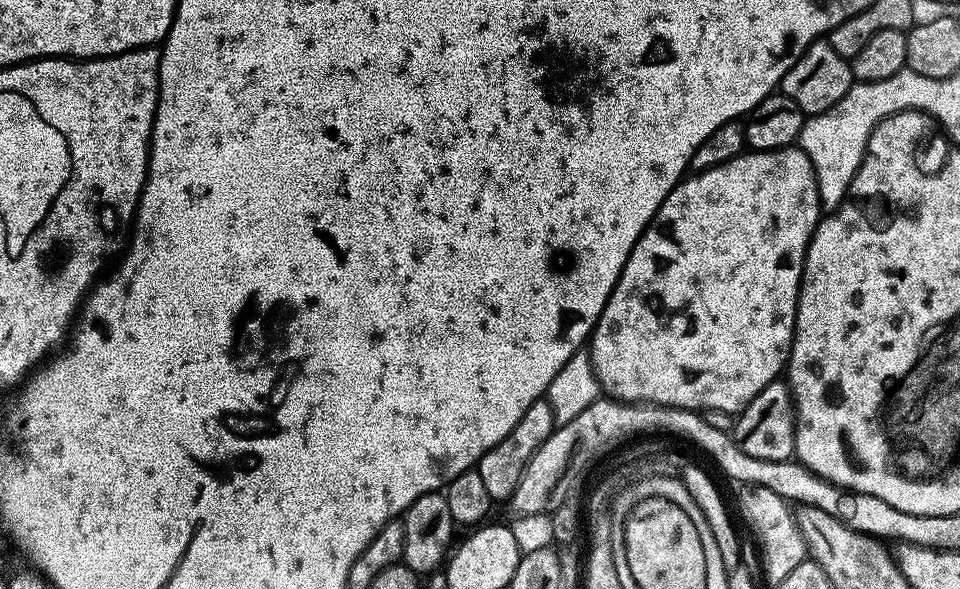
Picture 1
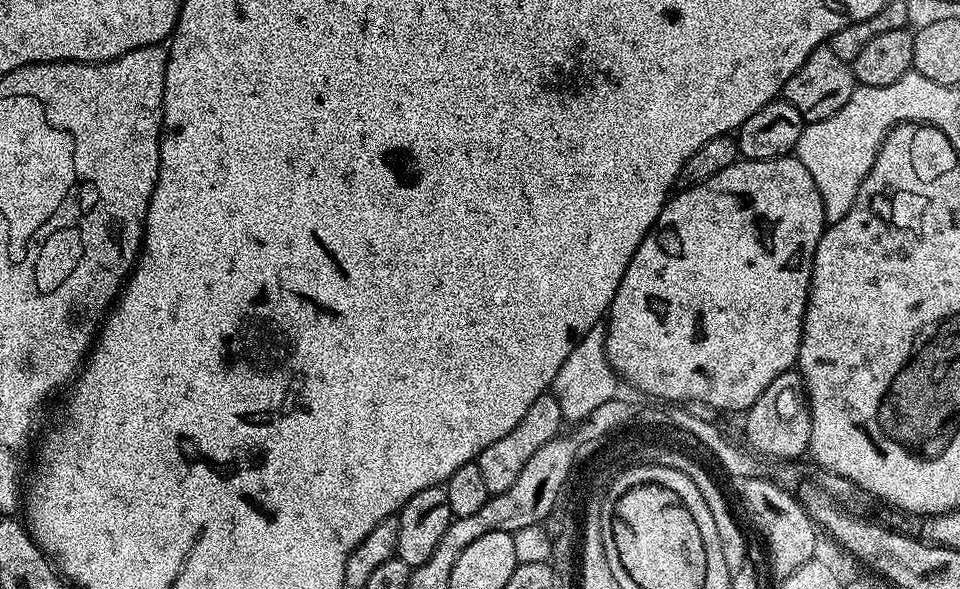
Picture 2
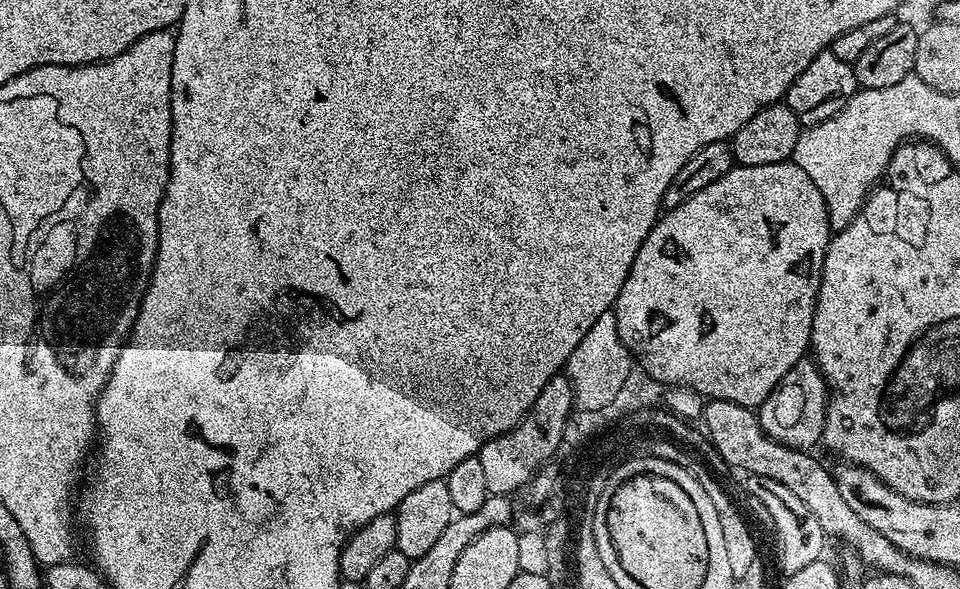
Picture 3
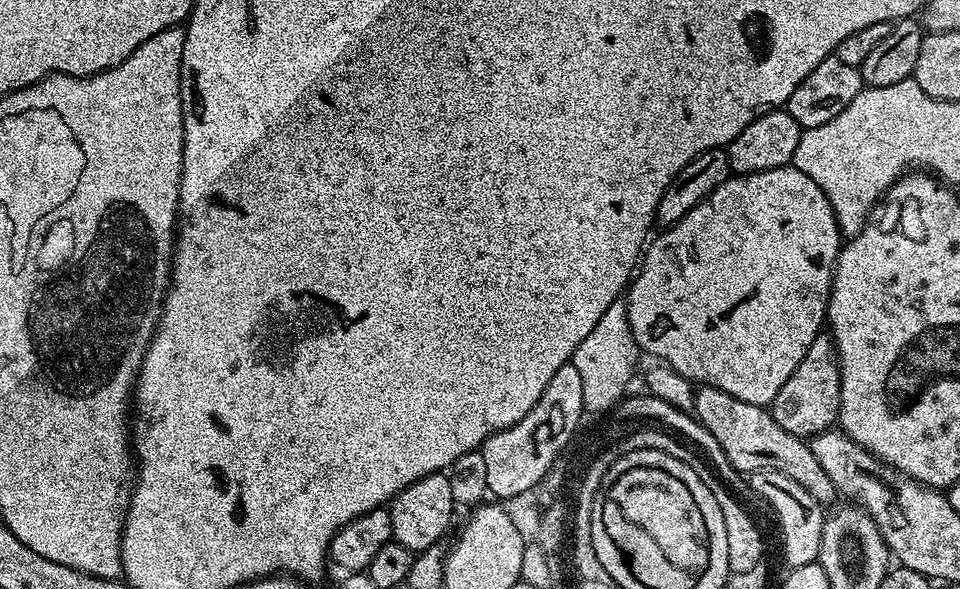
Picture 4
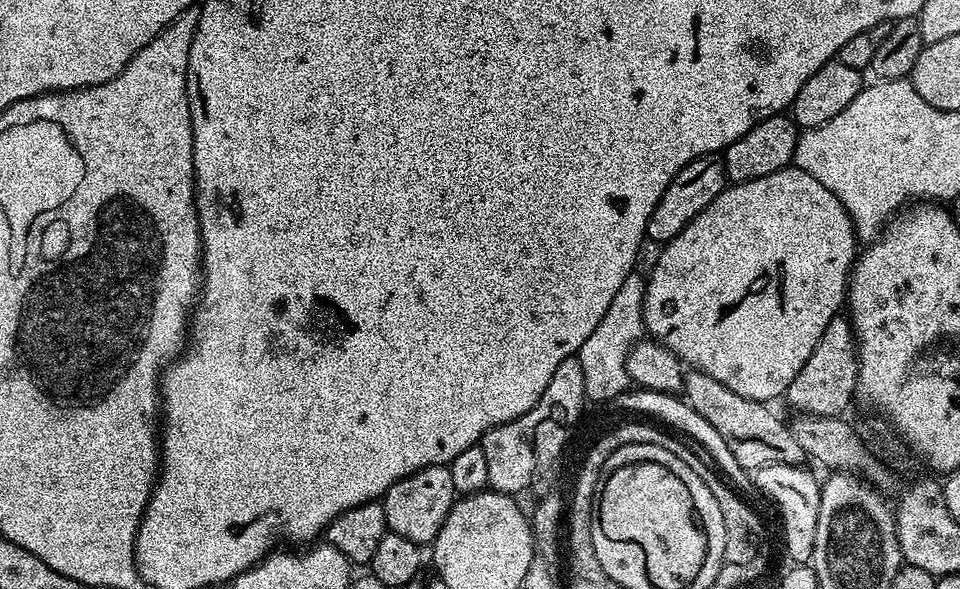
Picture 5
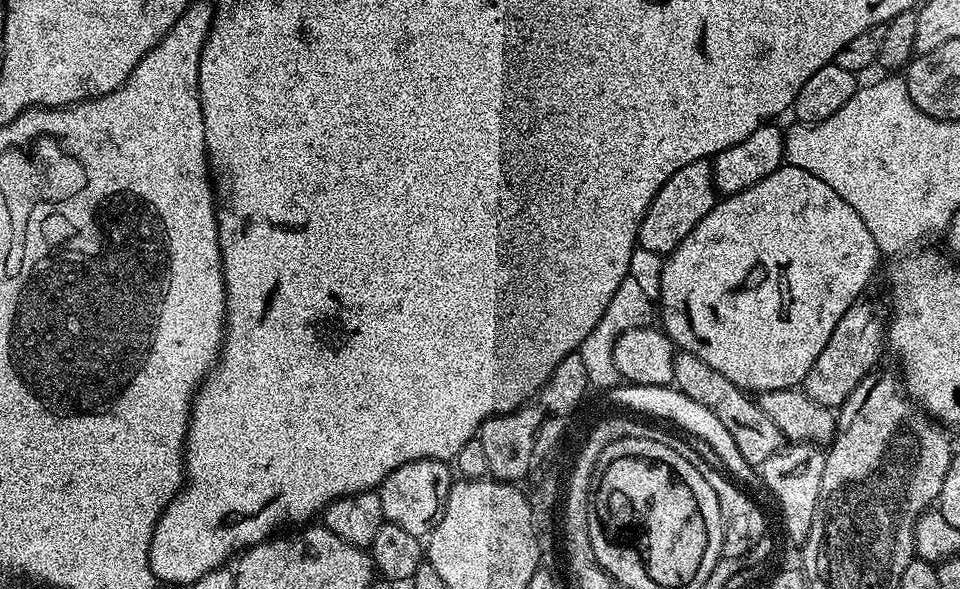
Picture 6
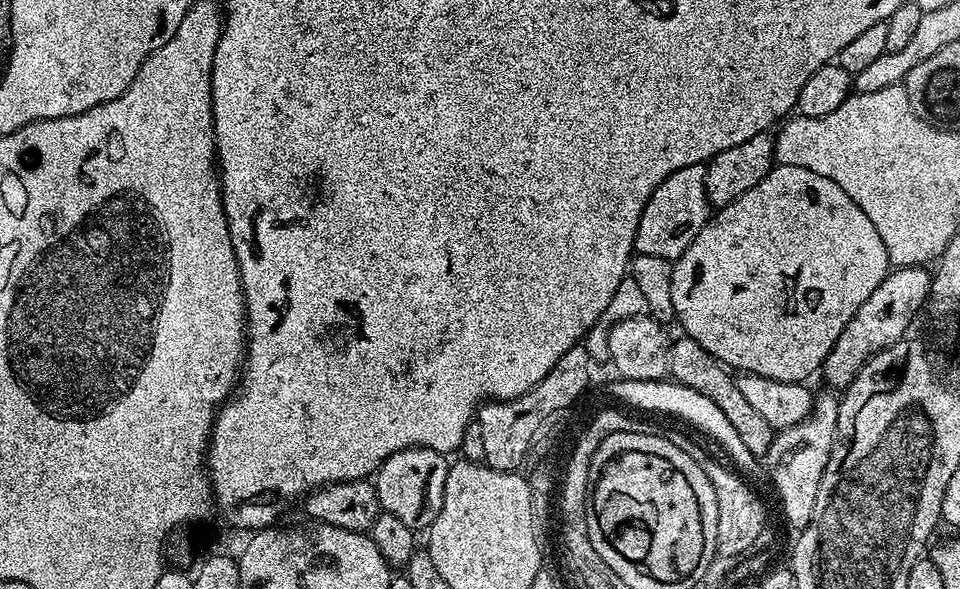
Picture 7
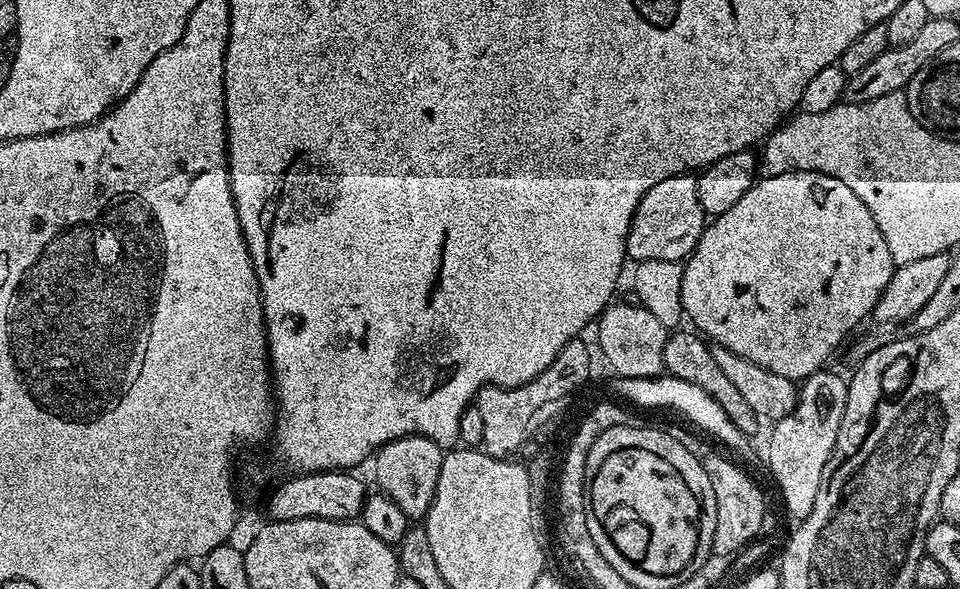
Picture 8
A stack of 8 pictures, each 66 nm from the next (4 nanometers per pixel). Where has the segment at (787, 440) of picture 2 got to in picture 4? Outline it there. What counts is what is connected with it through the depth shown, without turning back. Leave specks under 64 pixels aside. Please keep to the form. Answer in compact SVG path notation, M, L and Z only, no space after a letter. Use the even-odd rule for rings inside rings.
M821 334L806 350L806 358L798 362L798 367L782 390L772 399L770 411L774 422L790 434L801 438L811 438L820 432L827 432L837 423L840 415L840 362L836 359L836 346L831 335Z

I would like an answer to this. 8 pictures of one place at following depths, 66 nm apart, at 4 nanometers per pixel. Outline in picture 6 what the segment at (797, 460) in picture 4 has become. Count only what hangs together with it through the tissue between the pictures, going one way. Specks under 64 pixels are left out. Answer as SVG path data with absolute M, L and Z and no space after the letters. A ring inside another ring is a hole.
M677 351L672 384L682 394L686 394L687 398L708 407L718 416L719 421L734 438L739 453L753 466L766 462L766 458L785 447L784 435L778 430L778 426L774 426L774 422L770 422L770 418L766 418L766 414L762 414L759 403L751 395L736 388L734 382L730 382L730 378L718 374L718 370L712 369L711 366L706 366L702 358L689 352Z

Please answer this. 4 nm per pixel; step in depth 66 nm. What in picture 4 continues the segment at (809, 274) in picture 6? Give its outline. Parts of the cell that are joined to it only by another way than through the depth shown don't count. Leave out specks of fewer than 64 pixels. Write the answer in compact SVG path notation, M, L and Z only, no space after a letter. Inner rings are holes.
M791 166L762 170L749 176L732 174L726 182L722 182L722 186L718 186L718 190L708 195L707 200L694 205L690 214L683 216L676 224L667 225L661 232L664 232L661 236L651 237L639 261L638 271L633 275L626 292L630 330L641 353L648 355L649 352L652 358L670 365L674 371L682 374L682 378L691 380L693 385L726 390L726 394L742 402L771 405L778 390L782 390L782 385L786 383L786 378L790 378L790 374L794 374L798 367L798 362L806 358L806 350L810 350L810 346L816 337L821 335L826 324L828 296L832 293L832 276L836 273L836 260L840 257L842 247L840 227L826 194L822 194L822 190L818 190L817 184L806 178L802 170Z

